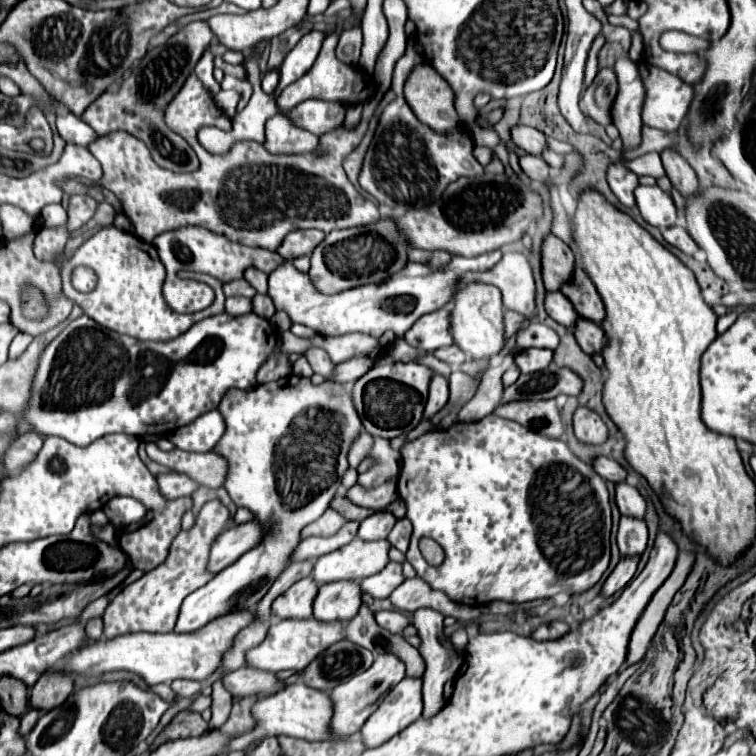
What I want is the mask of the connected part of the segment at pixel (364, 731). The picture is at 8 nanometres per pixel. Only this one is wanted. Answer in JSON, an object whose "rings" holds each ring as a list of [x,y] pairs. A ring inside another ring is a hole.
{"rings":[[[404,677],[360,729],[366,747],[378,747],[422,717],[422,679]]]}

